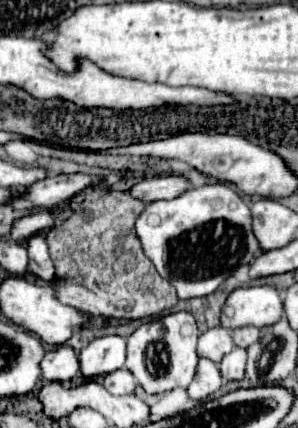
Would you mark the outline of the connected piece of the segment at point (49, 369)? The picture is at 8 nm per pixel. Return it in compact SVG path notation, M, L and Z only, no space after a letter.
M60 346L44 354L40 362L40 370L42 370L42 378L48 382L66 382L80 370L80 362L74 348Z

